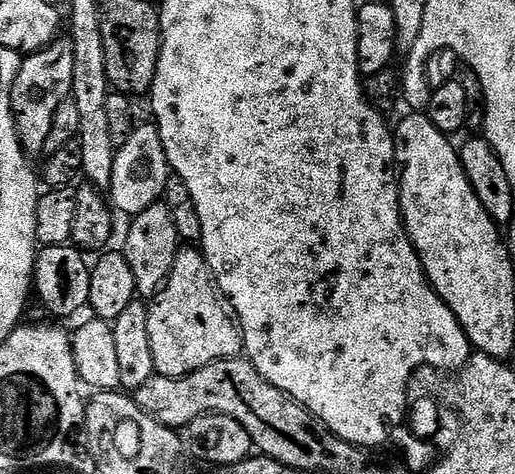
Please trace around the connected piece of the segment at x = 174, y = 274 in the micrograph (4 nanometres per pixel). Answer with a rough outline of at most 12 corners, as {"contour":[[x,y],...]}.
{"contour":[[195,246],[147,304],[153,372],[242,351]]}

